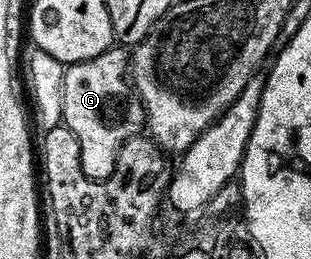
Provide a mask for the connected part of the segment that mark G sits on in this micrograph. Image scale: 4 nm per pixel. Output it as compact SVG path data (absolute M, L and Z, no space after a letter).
M110 48L89 62L71 63L64 71L62 122L78 140L82 172L96 182L103 182L112 175L116 170L116 156L124 143L137 137L146 126L144 103L135 97L128 98L130 86L126 75L129 70L129 55L123 49Z

